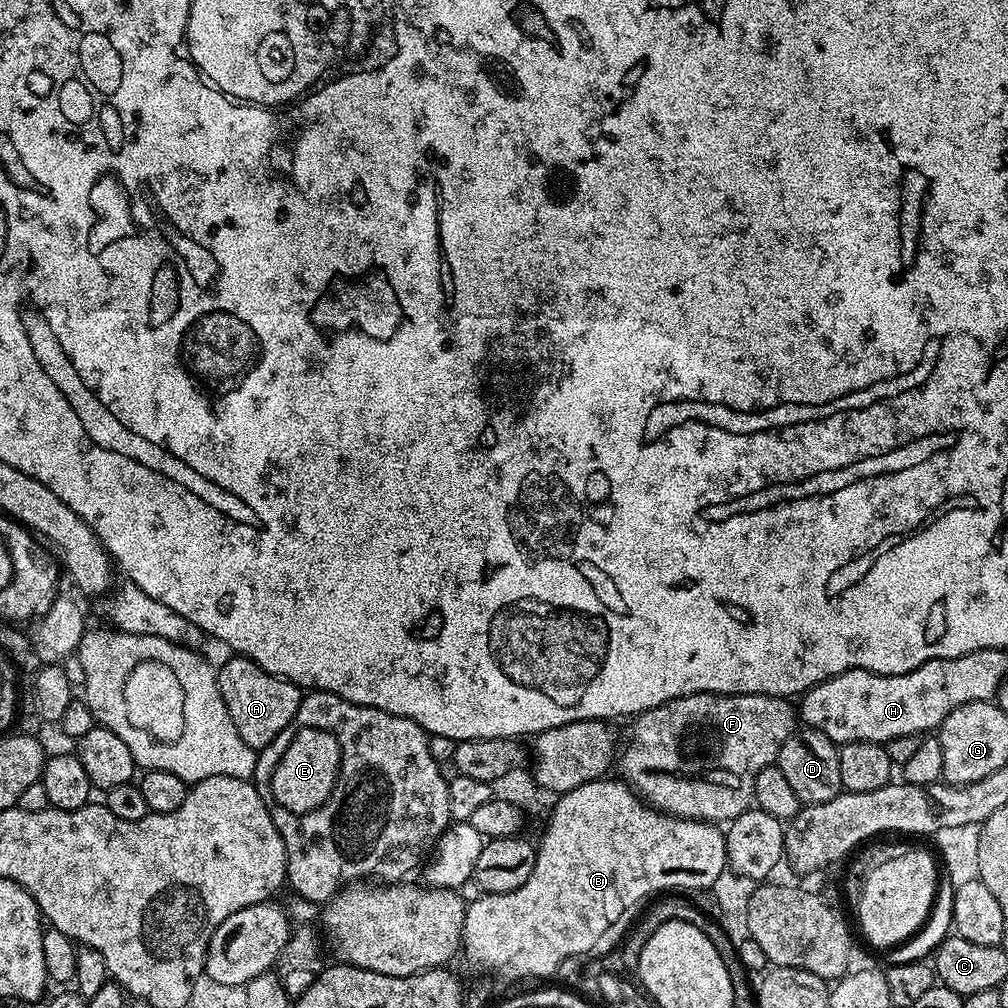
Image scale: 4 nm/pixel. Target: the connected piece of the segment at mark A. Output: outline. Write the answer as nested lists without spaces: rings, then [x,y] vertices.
[[[239,654],[229,655],[229,660],[218,668],[218,686],[222,698],[226,702],[226,710],[230,710],[230,718],[234,718],[234,726],[238,726],[238,734],[242,742],[251,748],[265,748],[298,714],[302,699],[300,685],[284,680],[281,676],[262,670],[253,660]]]

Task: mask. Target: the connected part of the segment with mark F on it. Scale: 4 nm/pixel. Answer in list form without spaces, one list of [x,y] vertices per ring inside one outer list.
[[[712,692],[702,694],[690,694],[682,698],[674,698],[662,706],[654,706],[650,710],[641,712],[639,716],[631,721],[632,729],[628,732],[628,741],[623,741],[618,752],[618,776],[633,792],[639,794],[644,803],[651,804],[653,808],[668,813],[669,816],[681,816],[683,820],[705,820],[708,824],[717,826],[725,822],[731,822],[738,818],[754,804],[754,782],[758,778],[761,768],[773,767],[776,763],[776,755],[780,752],[782,742],[790,738],[798,728],[798,712],[792,708],[787,699],[782,696],[759,696],[758,694],[738,694],[737,696],[715,696]]]

